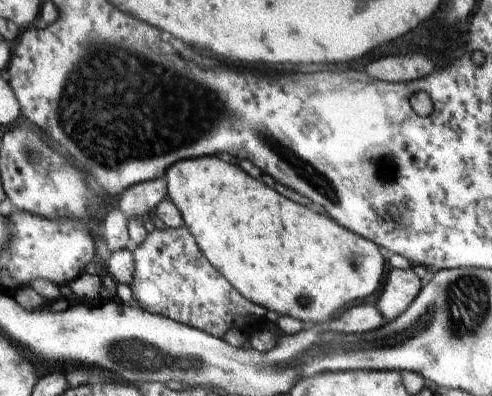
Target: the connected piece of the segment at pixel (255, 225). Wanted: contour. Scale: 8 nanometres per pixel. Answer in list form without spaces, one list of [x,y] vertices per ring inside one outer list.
[[[216,155],[184,159],[164,175],[168,199],[175,204],[205,259],[246,300],[302,322],[322,327],[340,308],[353,300],[363,300],[377,292],[385,258],[379,246],[340,224],[278,194],[261,180],[246,174],[239,166]]]

